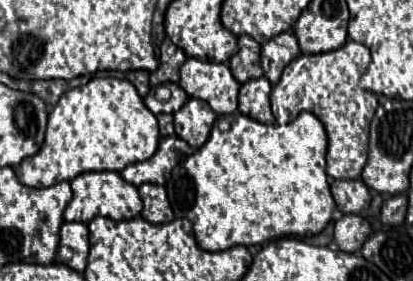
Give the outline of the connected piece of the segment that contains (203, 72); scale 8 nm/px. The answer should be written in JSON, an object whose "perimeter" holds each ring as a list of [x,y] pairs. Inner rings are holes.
{"perimeter":[[[187,59],[181,67],[179,85],[189,97],[207,101],[217,115],[237,111],[239,81],[231,75],[231,69],[225,63]]]}

